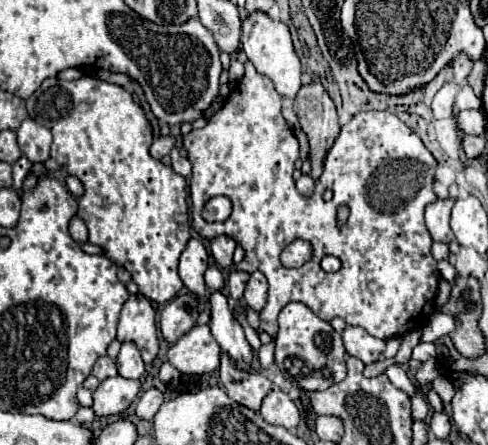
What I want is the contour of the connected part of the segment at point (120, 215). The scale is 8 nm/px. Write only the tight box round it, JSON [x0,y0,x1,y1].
[26,77,190,305]

